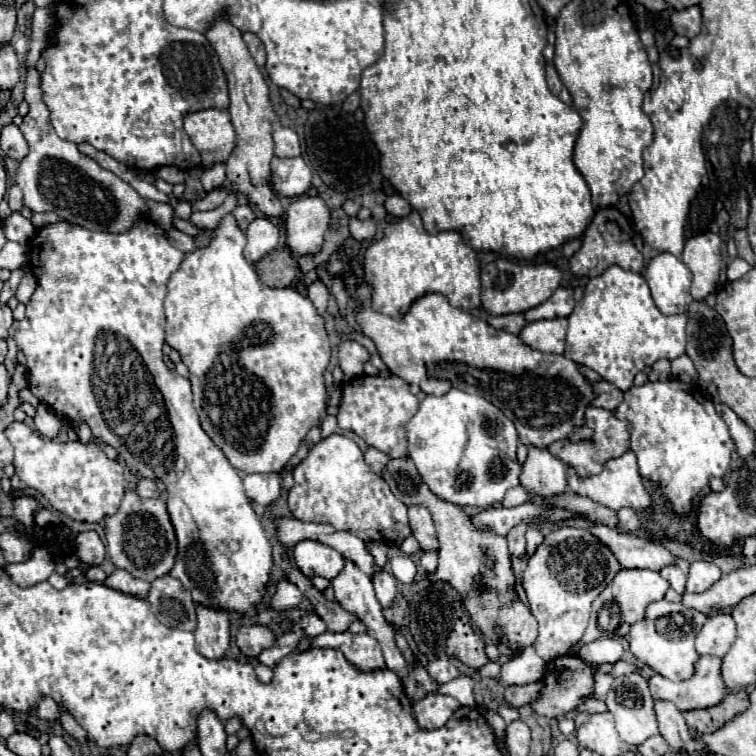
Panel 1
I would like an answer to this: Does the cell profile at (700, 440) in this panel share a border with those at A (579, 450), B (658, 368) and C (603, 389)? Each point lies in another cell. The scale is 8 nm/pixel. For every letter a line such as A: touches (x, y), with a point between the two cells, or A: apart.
A: touches (629, 423)
B: touches (659, 380)
C: touches (620, 403)

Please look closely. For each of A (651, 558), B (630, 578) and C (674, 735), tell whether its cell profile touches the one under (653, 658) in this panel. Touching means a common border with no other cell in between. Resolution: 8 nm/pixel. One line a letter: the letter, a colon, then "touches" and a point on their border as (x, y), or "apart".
A: apart
B: touches (634, 623)
C: apart

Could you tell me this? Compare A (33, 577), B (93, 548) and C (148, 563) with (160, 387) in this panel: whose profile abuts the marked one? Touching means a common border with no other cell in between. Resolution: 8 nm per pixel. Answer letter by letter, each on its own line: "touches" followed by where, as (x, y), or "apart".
A: apart
B: apart
C: touches (174, 532)

